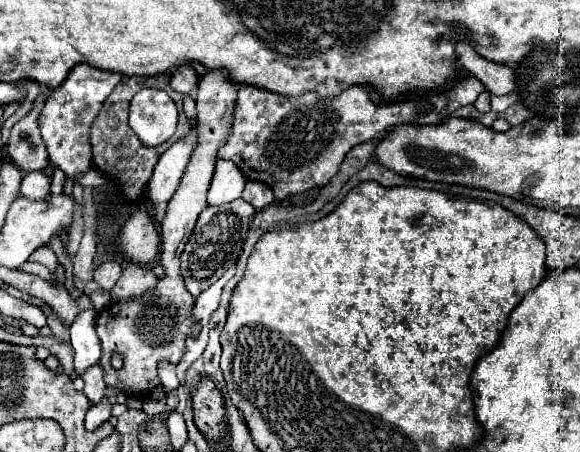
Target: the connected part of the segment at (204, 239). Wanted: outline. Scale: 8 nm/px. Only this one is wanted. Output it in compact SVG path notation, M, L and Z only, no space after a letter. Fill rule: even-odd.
M243 199L217 205L217 207L207 207L201 213L201 219L197 219L197 227L181 255L181 273L185 279L185 287L193 297L199 297L201 291L213 285L229 267L237 263L237 257L241 253L253 215L255 215L255 209L251 207L251 203Z

